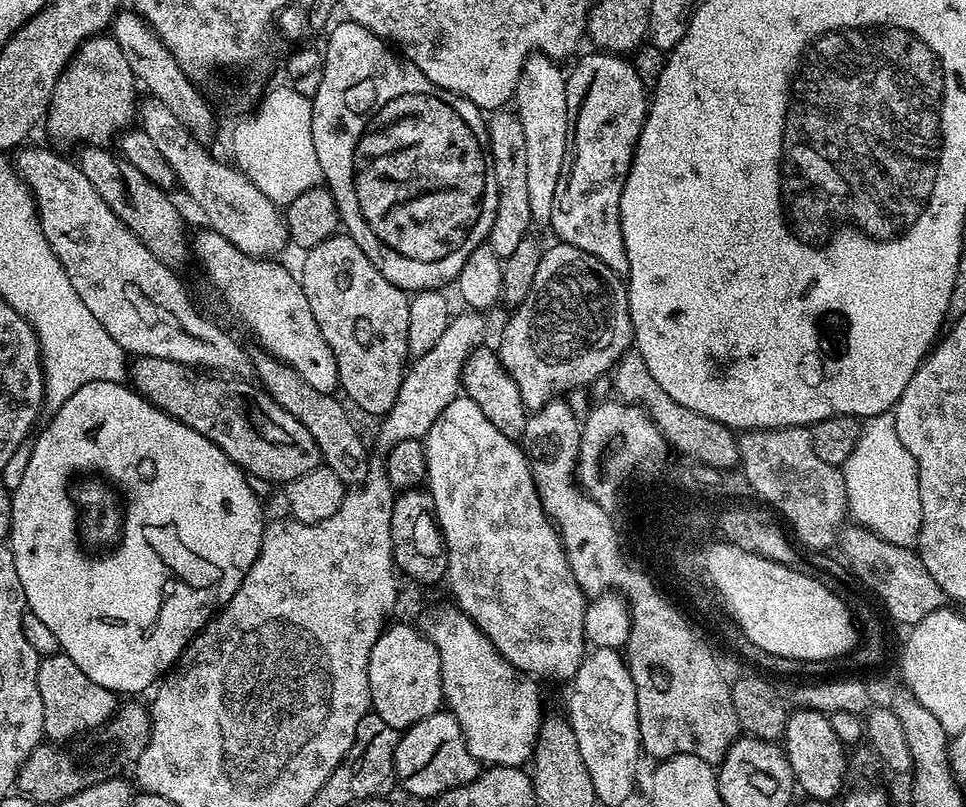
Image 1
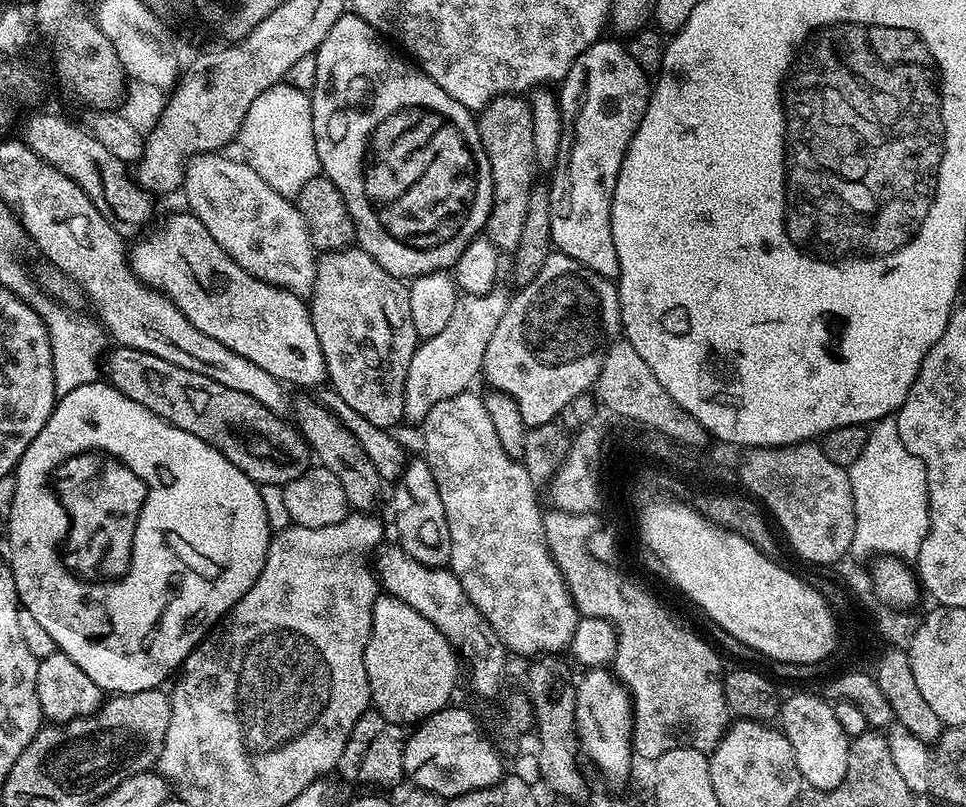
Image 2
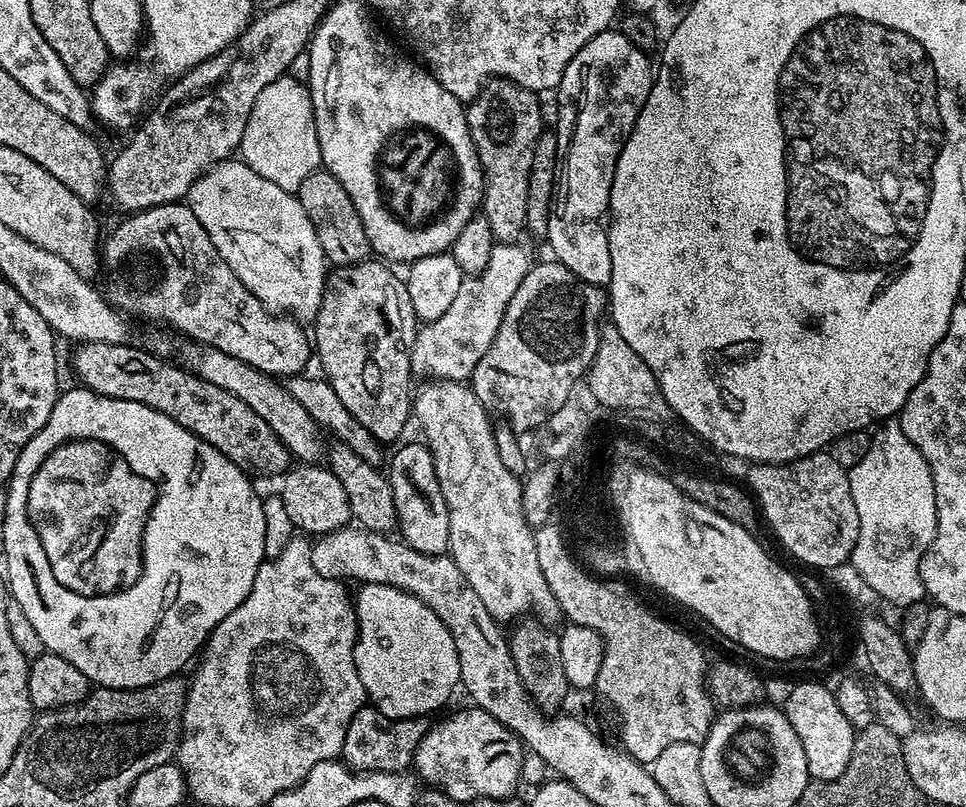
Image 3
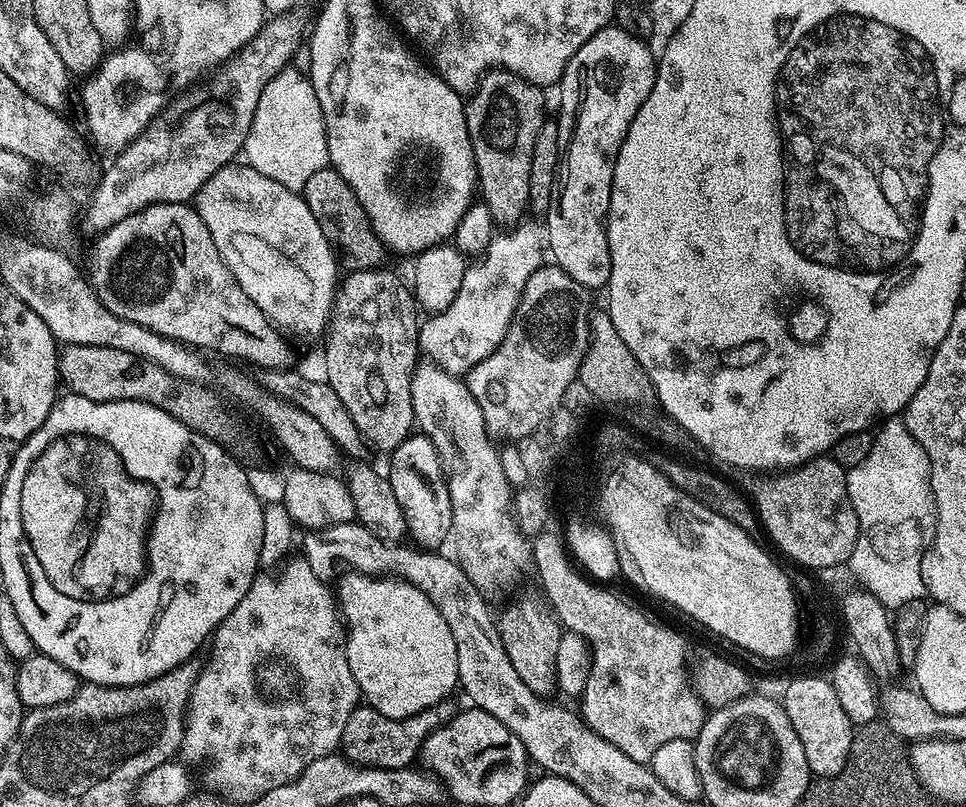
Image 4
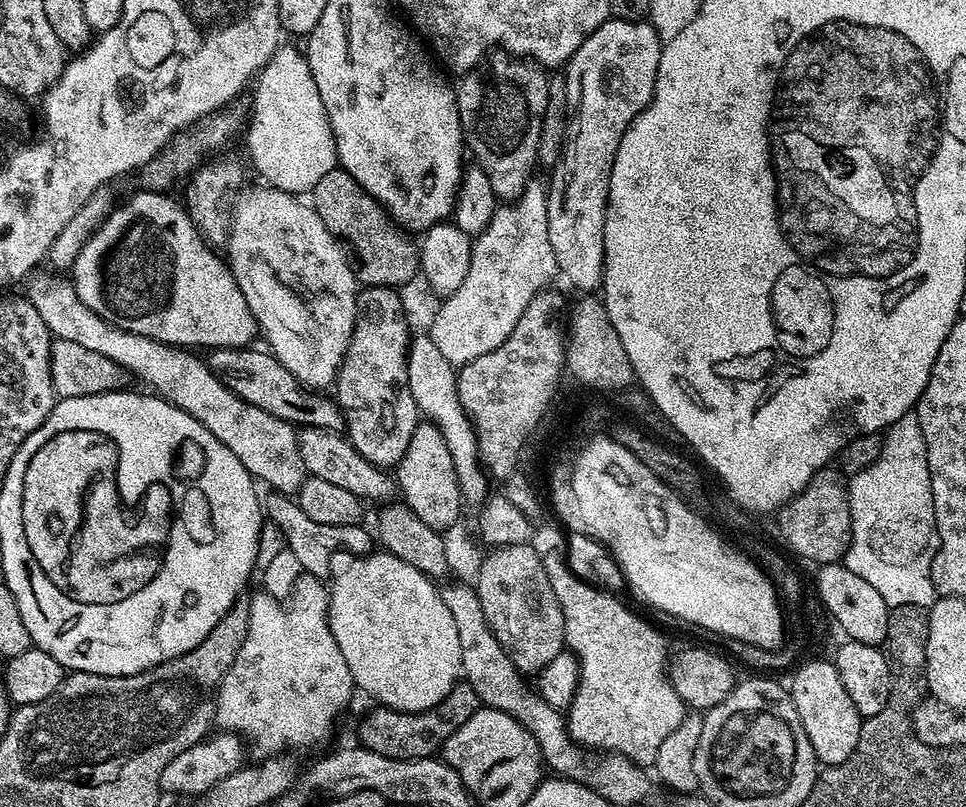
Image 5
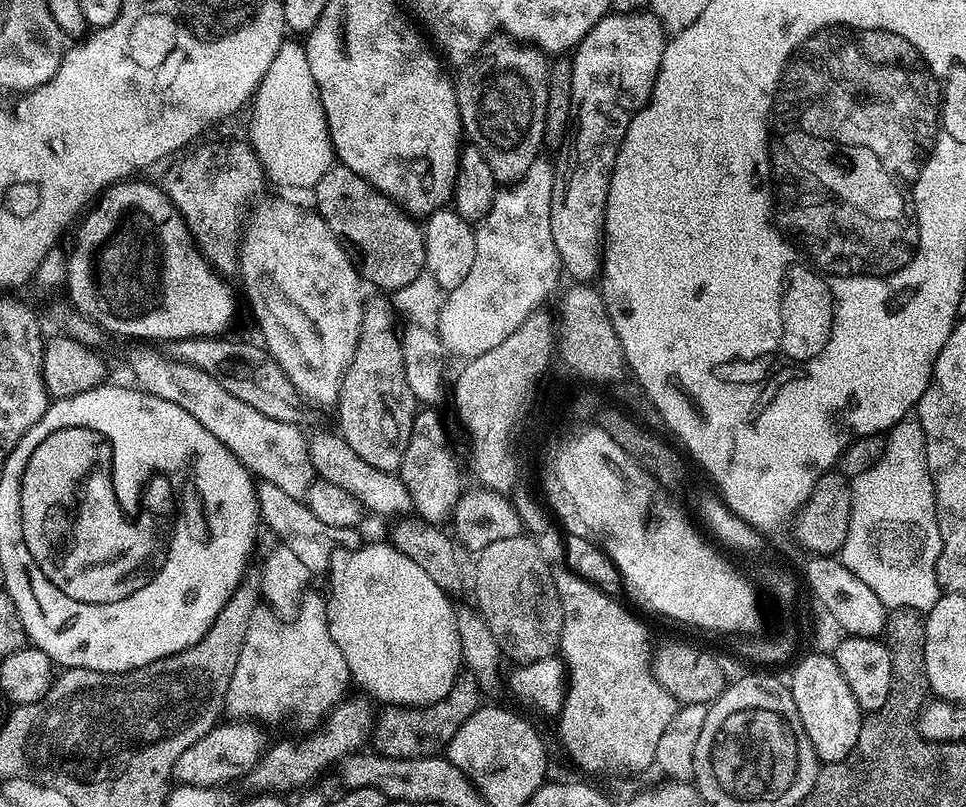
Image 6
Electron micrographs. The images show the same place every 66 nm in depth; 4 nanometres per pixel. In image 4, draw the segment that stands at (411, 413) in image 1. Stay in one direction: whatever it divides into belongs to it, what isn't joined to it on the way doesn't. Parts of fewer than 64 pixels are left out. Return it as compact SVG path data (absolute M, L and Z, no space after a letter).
M520 222L507 230L497 231L492 237L490 246L479 259L465 267L462 286L458 286L458 294L454 294L454 302L450 302L446 310L429 315L428 321L425 324L423 321L419 325L421 353L431 363L445 368L451 376L463 377L471 368L478 366L482 358L486 358L499 346L510 326L512 315L516 313L518 302L526 290L526 282L530 282L532 275L545 263L546 244L542 239L541 229L539 232L534 225L524 223Z

